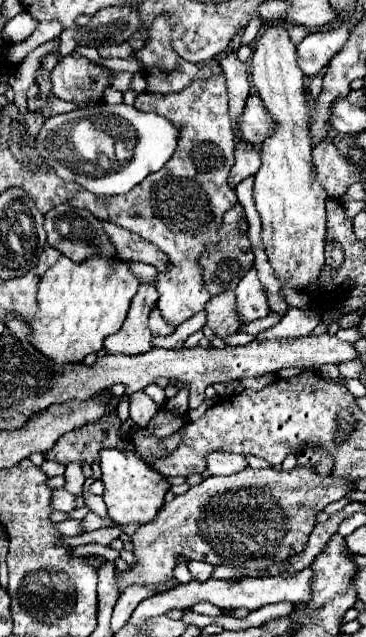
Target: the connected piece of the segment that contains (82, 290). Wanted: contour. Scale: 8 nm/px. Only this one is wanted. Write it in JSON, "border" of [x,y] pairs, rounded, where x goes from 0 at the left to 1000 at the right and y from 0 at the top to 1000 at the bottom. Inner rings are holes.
{"border":[[[254,399],[232,411],[199,411],[183,402],[167,402],[107,443],[107,490],[101,505],[85,512],[85,540],[123,559],[161,565],[161,571],[216,568],[238,556],[270,553],[281,534],[298,524],[325,521],[380,446],[385,443],[342,408]]]}

